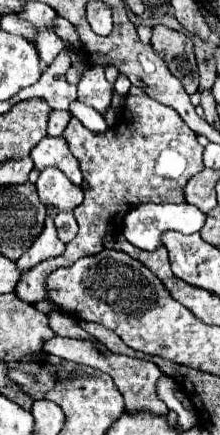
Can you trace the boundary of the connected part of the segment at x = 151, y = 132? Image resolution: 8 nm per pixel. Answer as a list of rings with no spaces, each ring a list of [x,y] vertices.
[[[134,86],[126,96],[126,110],[128,114],[124,114],[118,124],[110,126],[102,134],[94,134],[86,130],[76,118],[70,118],[62,136],[78,160],[84,180],[90,184],[90,188],[84,192],[84,202],[74,208],[80,230],[76,238],[66,244],[64,254],[40,262],[20,276],[16,294],[24,302],[34,304],[46,298],[46,278],[56,268],[72,266],[82,256],[98,254],[104,248],[102,238],[106,234],[120,234],[124,214],[128,214],[134,206],[150,200],[160,200],[160,204],[186,202],[184,188],[188,180],[204,170],[204,148],[198,144],[196,134],[184,124],[176,110],[152,100],[142,88]]]

